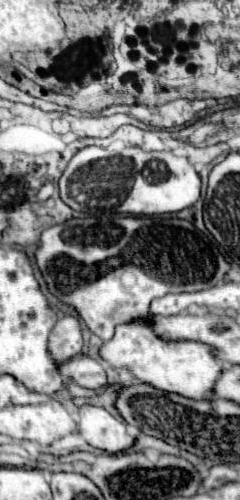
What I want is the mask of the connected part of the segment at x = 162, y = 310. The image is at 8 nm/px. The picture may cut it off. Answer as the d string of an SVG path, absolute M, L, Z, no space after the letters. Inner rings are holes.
M165 295L151 303L151 315L177 315L179 313L179 295ZM169 297L171 303L169 303Z

